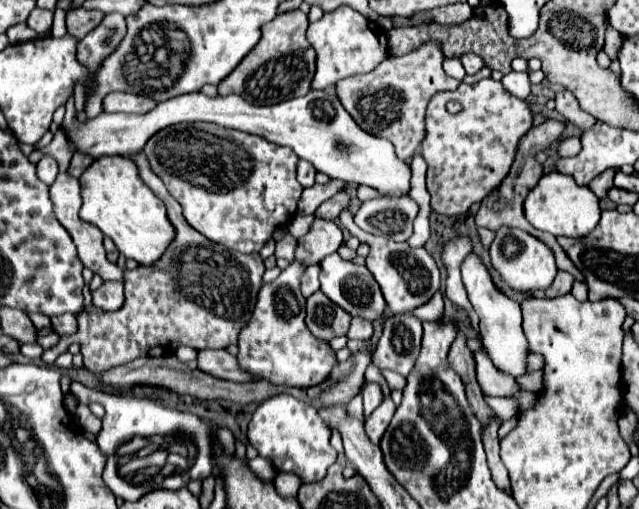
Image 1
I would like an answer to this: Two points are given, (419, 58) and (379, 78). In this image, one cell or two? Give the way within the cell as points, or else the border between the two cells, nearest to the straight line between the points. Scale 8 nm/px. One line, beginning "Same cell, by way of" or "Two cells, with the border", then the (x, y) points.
Same cell, by way of (382, 79)

